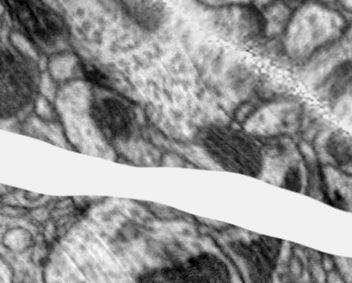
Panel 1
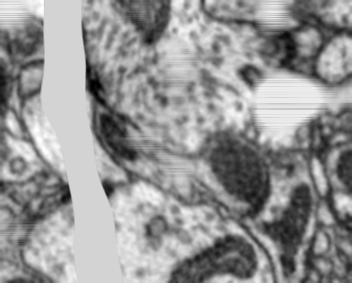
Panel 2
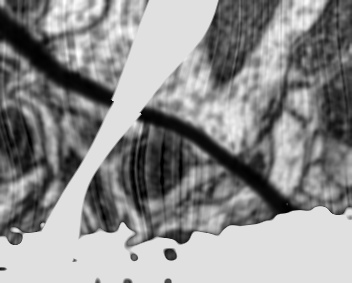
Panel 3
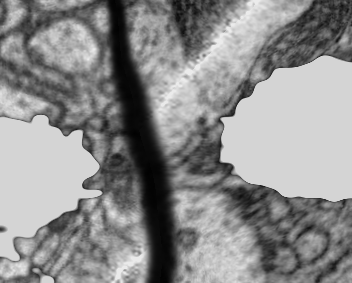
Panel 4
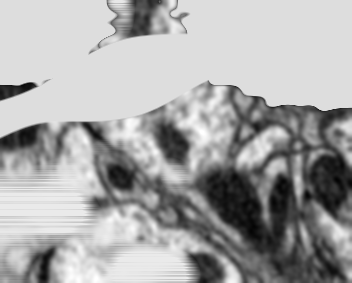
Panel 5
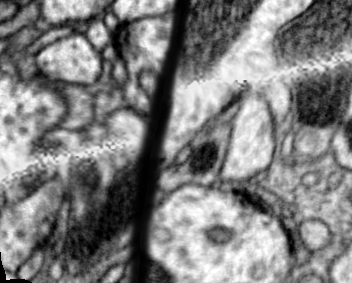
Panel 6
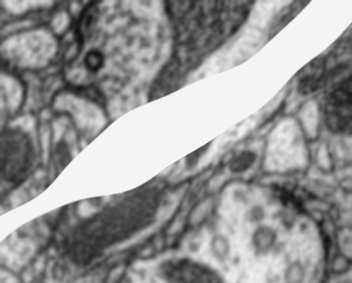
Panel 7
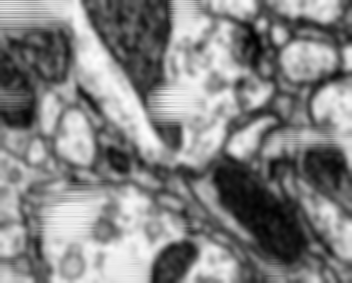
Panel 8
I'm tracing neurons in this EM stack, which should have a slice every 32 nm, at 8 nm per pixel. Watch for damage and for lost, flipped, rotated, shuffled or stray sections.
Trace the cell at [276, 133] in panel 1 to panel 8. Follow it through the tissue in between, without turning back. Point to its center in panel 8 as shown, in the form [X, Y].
[245, 143]

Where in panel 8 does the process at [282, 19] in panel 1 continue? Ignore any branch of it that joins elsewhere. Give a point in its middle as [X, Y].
[279, 34]

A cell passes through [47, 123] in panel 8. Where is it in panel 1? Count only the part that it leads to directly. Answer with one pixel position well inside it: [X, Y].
[66, 65]

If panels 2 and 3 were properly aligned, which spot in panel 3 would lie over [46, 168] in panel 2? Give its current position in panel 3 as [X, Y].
[296, 191]

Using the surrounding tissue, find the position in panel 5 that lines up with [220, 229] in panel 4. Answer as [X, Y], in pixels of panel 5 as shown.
[91, 241]

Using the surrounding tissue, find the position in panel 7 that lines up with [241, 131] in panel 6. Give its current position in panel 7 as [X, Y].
[277, 140]

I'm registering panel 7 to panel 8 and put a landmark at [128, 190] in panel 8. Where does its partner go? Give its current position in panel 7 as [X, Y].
[235, 192]

